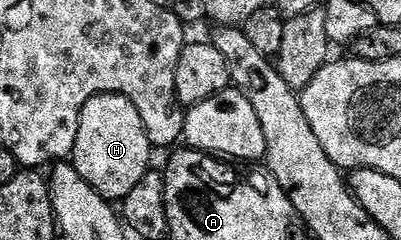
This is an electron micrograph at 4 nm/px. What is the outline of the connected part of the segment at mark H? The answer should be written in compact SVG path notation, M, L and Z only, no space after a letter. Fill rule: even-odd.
M95 94L82 108L82 116L78 120L78 140L74 140L74 152L71 156L72 167L98 192L103 198L109 200L123 200L142 176L150 173L148 166L152 162L154 147L152 141L146 136L146 128L142 124L142 116L138 116L138 108L126 100L121 94Z

